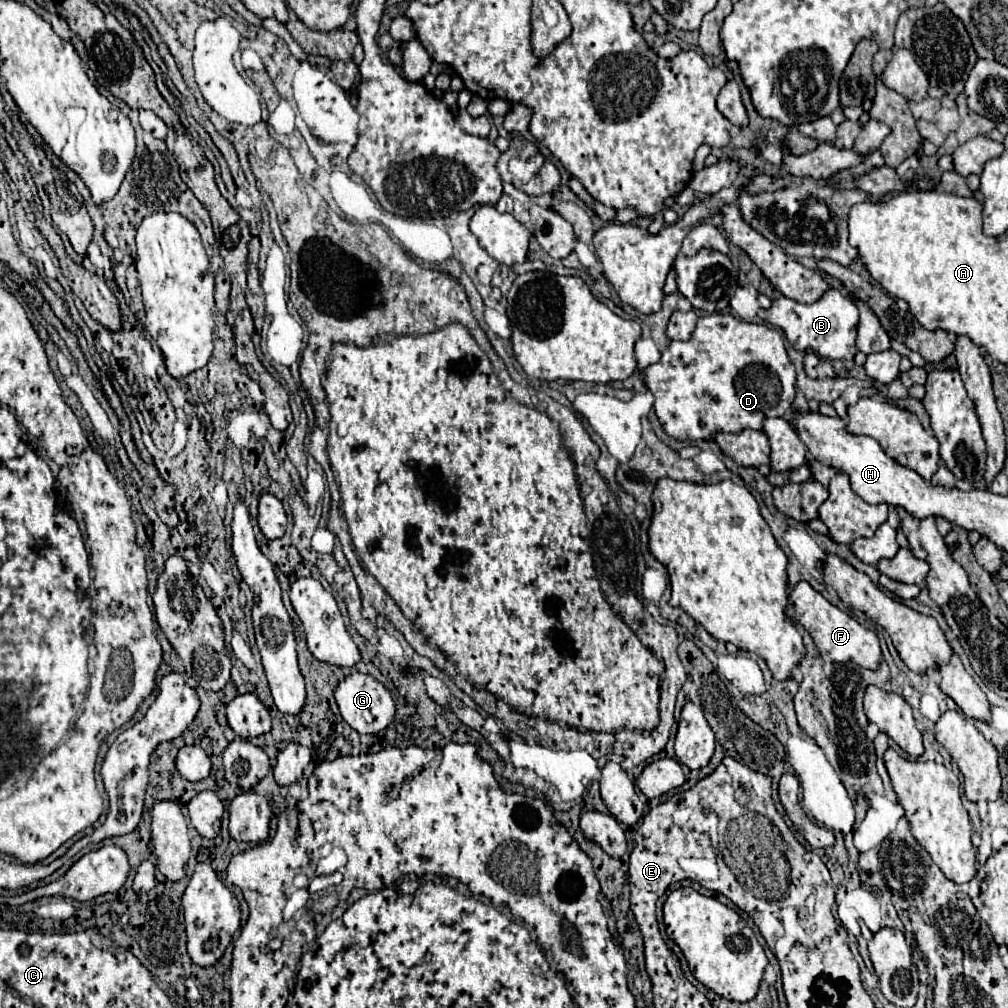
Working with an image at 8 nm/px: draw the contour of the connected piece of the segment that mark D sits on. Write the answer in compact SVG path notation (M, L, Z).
M714 312L714 314L706 314L698 320L696 324L696 330L692 332L690 340L686 342L670 342L668 348L662 352L662 358L648 366L644 370L644 382L648 386L648 390L654 394L654 410L658 414L658 420L662 424L662 428L666 430L668 436L676 438L676 440L708 440L712 438L716 432L740 432L740 430L746 430L746 428L752 428L752 430L762 430L762 422L766 418L772 418L772 416L784 416L792 402L794 402L794 396L796 396L796 372L794 372L794 366L786 354L786 346L784 346L784 338L780 334L778 328L772 328L772 326L766 326L766 324L754 324L754 322L744 322L744 320L738 320L734 318L732 314L720 314L720 312Z

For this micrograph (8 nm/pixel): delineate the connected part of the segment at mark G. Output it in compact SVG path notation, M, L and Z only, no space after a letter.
M352 672L350 676L346 676L338 688L336 688L336 702L340 706L340 714L342 718L358 732L358 734L376 734L382 732L392 720L394 720L394 710L396 704L390 696L390 692L370 674L360 674L360 672Z

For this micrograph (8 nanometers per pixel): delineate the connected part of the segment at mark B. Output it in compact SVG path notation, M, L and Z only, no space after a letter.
M830 288L822 294L820 300L812 304L802 304L788 300L784 296L776 298L768 310L758 310L758 316L772 326L784 330L786 340L794 350L806 352L812 350L826 360L852 360L856 354L856 328L858 328L858 308L842 292Z

